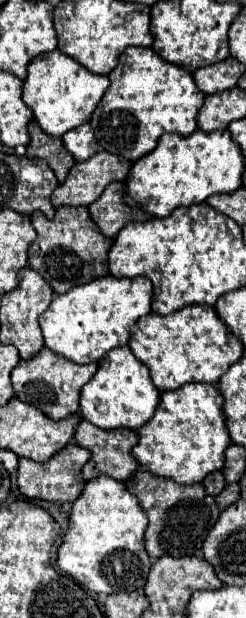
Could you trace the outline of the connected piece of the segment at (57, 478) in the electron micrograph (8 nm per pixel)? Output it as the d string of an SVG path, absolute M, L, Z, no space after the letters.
M68 445L60 453L56 453L46 463L36 463L32 459L20 459L18 465L18 489L26 499L44 499L52 503L72 503L78 499L78 493L82 493L82 485L86 483L82 479L82 465L90 459L90 453L80 445Z

